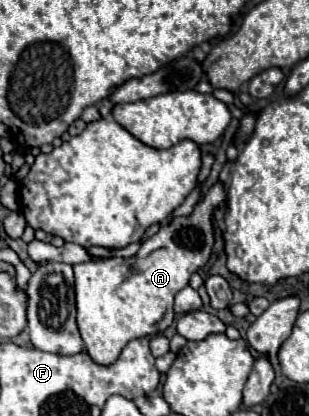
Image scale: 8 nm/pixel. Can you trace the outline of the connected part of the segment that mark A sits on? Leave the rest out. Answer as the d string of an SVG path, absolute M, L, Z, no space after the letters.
M216 183L202 203L198 203L190 217L178 217L170 225L160 227L160 231L152 237L148 237L138 253L134 257L108 257L104 261L88 261L74 265L76 275L76 307L78 307L78 329L80 337L84 341L86 353L92 357L98 365L112 365L124 345L132 339L146 337L146 335L160 335L164 333L172 321L174 321L174 295L188 285L188 279L194 271L198 271L210 257L212 245L214 245L214 233L212 233L212 213L216 207L220 207L226 199L224 187Z

